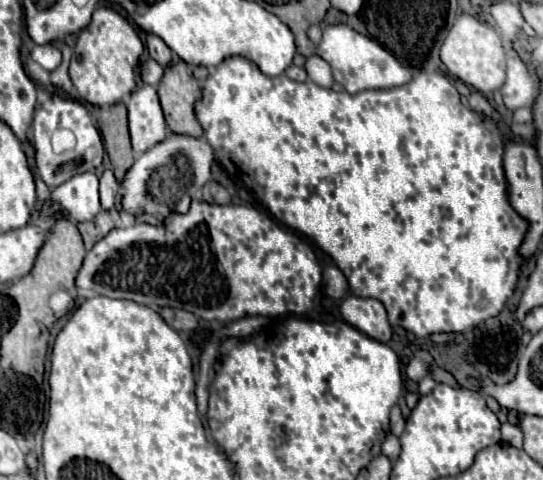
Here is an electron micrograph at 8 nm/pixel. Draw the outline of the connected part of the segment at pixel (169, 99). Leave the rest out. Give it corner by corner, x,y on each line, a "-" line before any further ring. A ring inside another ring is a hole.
181,59
165,71
159,83
159,99
165,121
173,133
203,137
203,127
195,117
195,103
201,99
201,87
193,77
191,67

